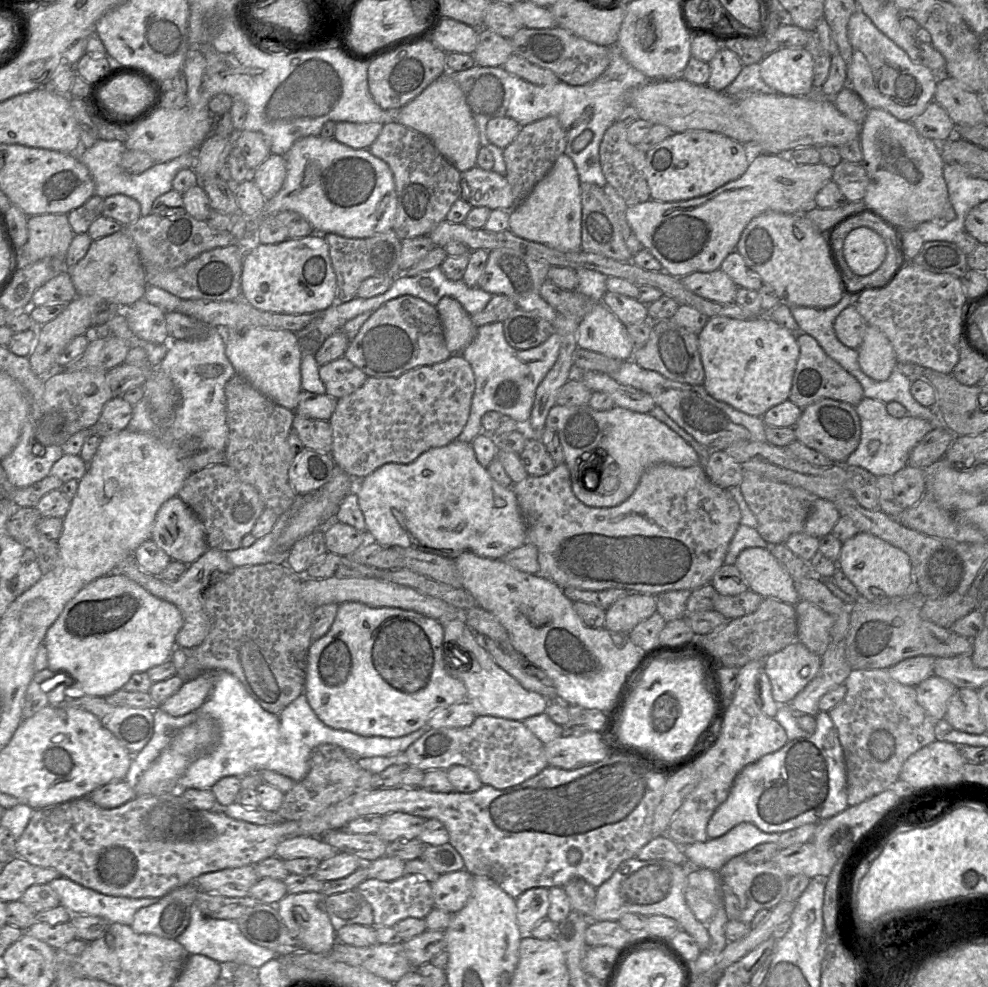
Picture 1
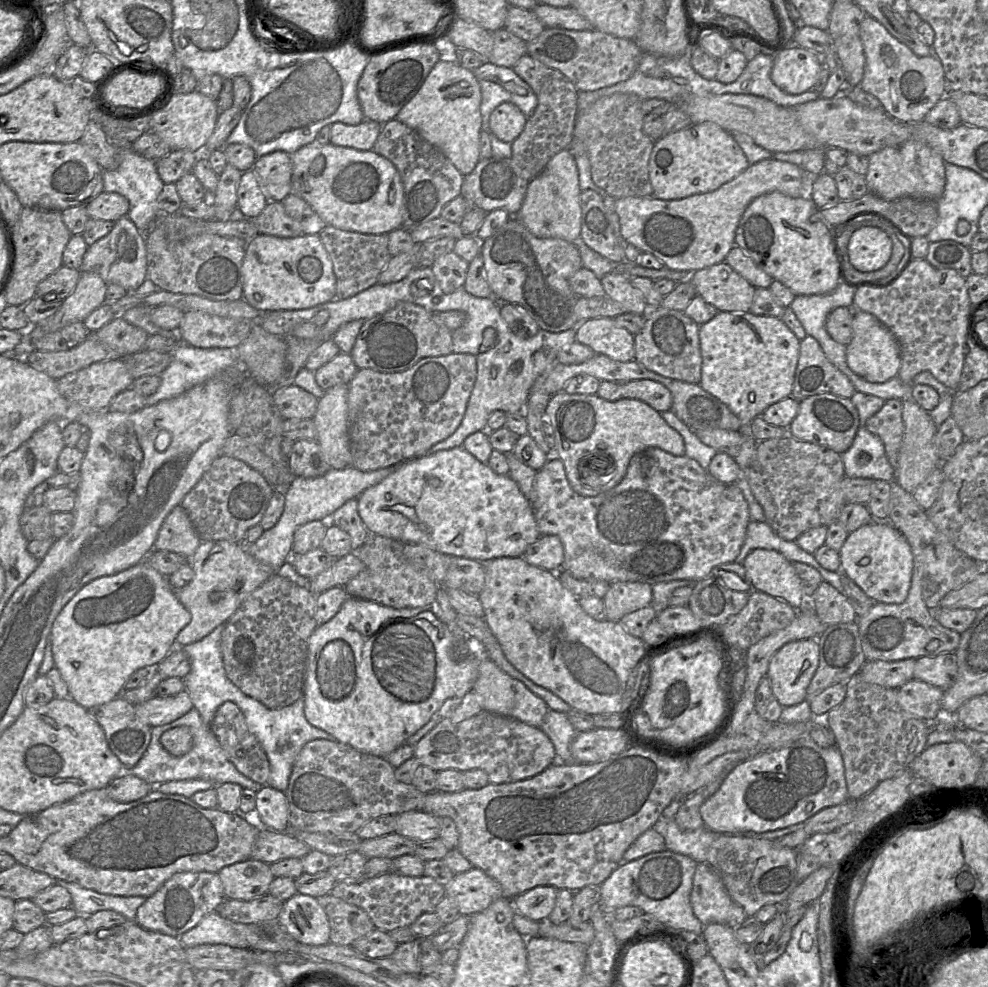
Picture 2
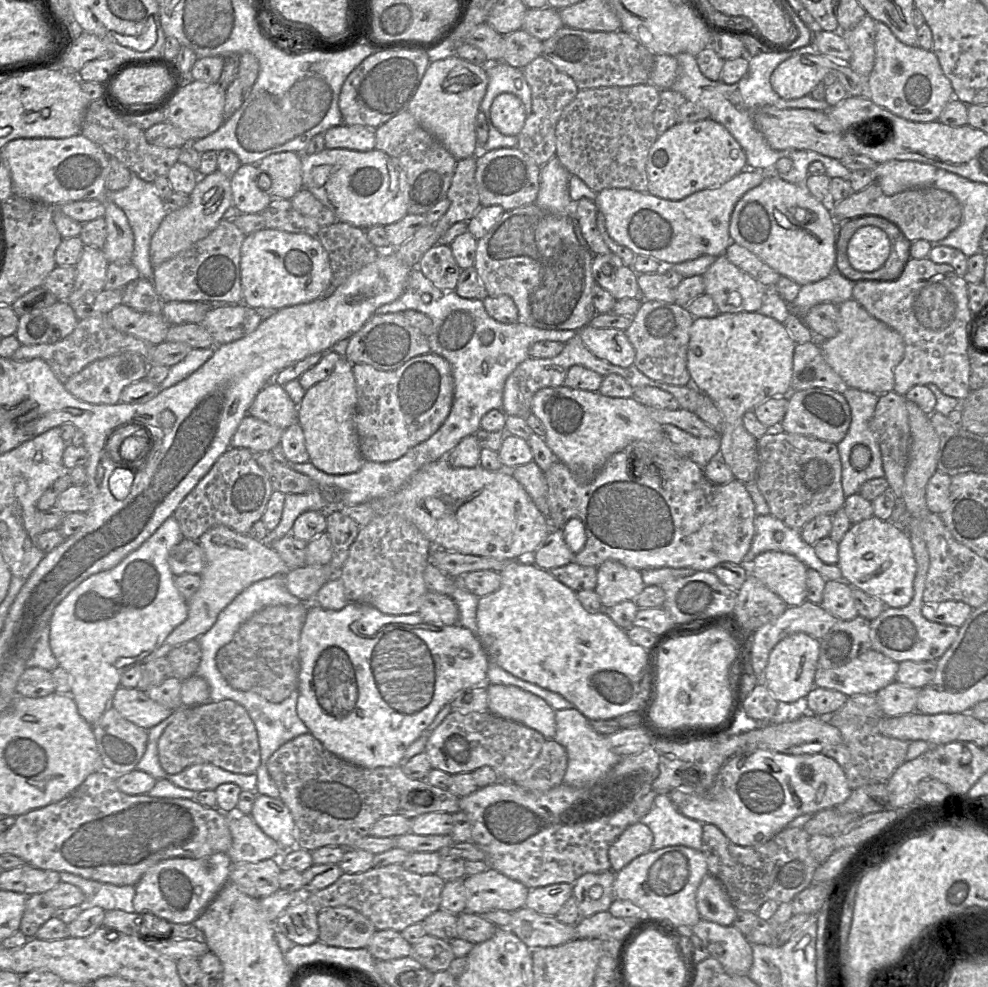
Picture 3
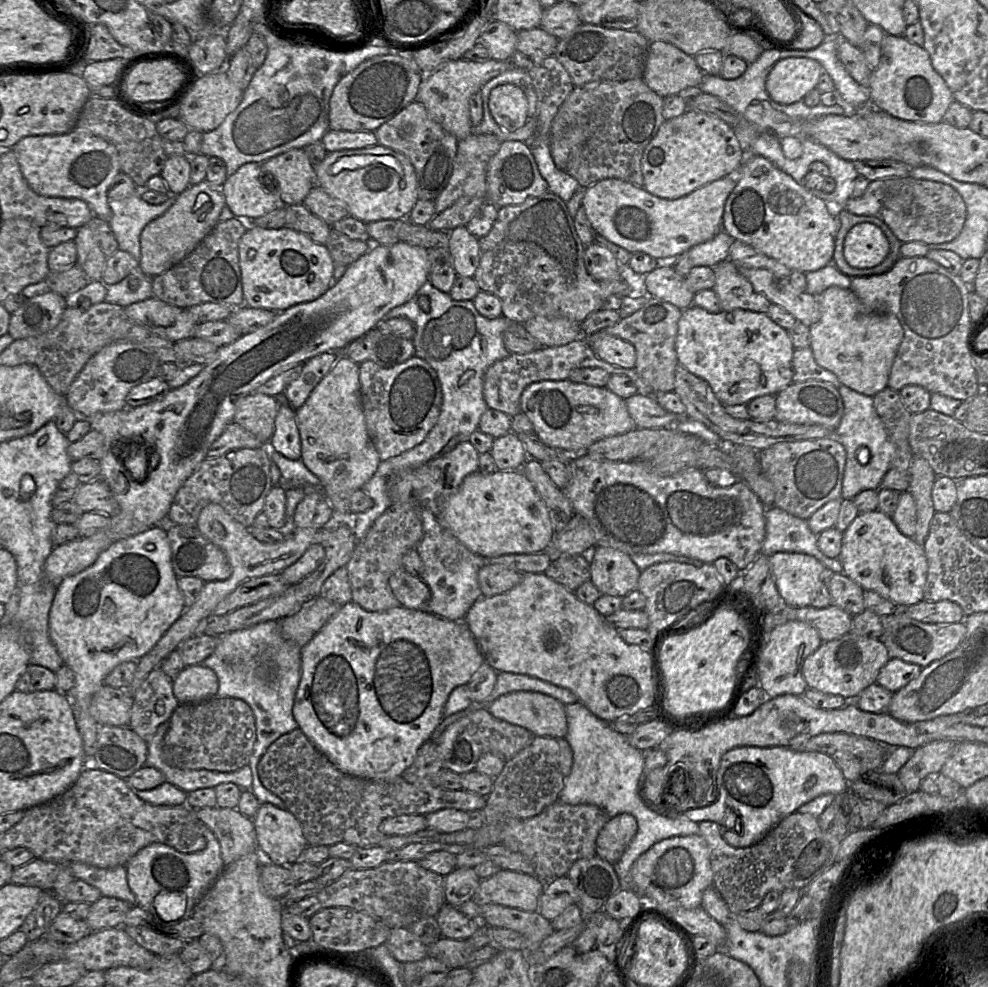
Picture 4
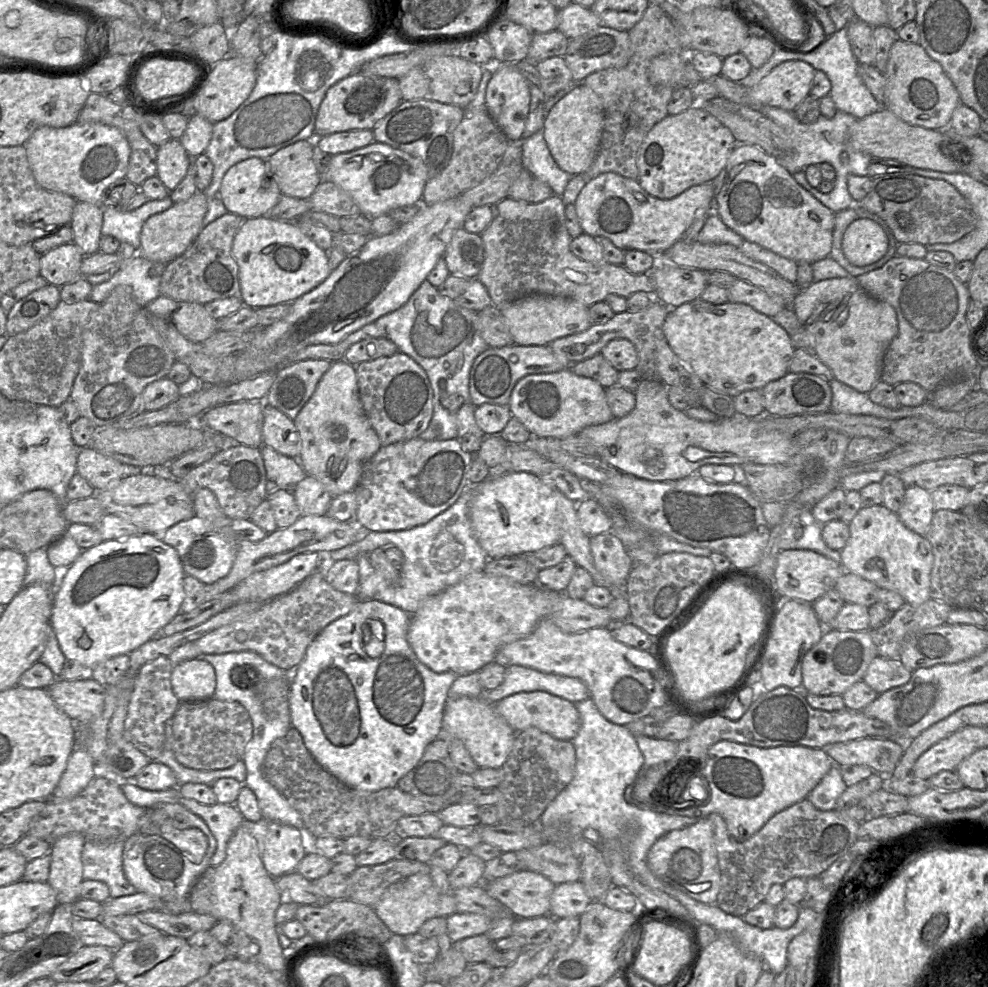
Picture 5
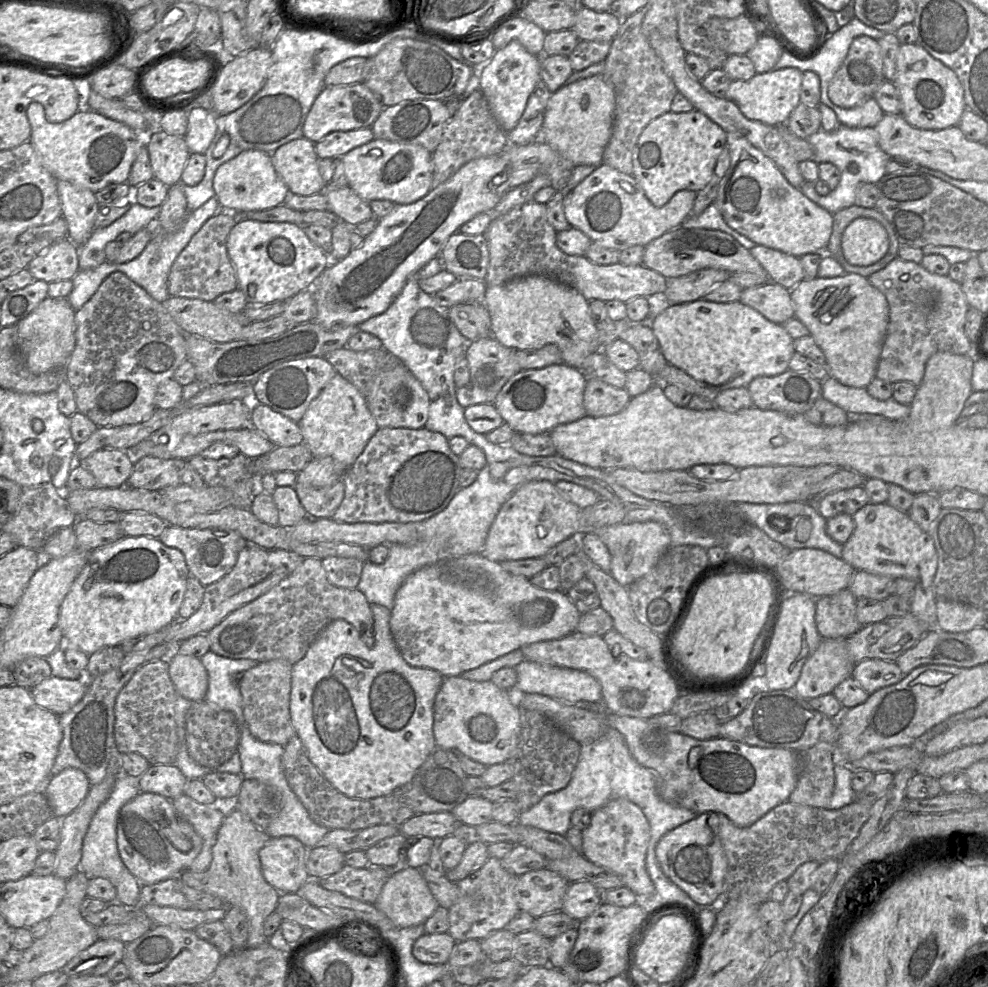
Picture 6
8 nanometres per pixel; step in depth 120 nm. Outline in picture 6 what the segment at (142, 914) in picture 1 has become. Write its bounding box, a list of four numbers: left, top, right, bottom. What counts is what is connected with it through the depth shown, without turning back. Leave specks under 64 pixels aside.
[116,792,199,885]

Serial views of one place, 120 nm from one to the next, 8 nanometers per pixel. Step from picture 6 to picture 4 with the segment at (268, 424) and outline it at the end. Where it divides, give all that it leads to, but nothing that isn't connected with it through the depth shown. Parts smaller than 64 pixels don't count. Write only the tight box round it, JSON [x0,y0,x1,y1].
[268,404,301,459]

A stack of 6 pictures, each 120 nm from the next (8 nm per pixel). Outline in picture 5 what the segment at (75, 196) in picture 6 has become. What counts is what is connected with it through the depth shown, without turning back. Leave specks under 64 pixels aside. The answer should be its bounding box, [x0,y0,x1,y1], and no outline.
[70,201,104,257]

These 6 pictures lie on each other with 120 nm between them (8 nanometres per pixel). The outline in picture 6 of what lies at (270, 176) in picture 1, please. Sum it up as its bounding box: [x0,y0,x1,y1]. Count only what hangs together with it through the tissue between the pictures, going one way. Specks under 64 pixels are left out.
[271,137,326,196]

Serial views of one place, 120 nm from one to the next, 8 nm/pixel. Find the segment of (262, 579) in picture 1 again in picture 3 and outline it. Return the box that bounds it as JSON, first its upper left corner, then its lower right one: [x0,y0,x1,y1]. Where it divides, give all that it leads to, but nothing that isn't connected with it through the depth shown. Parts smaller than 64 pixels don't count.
[216,601,310,703]

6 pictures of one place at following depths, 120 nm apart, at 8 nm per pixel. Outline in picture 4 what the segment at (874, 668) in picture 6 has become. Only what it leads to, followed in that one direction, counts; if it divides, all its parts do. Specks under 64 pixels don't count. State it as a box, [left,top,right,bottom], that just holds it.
[876,658,923,693]

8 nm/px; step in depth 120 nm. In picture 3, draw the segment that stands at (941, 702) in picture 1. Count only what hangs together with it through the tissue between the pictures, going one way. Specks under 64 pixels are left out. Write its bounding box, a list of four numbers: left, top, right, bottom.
[876,682,919,716]

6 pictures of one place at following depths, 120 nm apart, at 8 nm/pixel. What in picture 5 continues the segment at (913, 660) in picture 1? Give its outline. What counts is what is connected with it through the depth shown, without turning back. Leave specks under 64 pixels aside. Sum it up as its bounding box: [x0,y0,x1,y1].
[802,629,877,696]

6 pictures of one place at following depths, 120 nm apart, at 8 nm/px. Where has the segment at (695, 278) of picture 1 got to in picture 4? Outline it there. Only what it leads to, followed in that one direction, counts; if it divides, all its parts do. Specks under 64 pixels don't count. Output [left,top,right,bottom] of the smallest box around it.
[712,260,771,313]

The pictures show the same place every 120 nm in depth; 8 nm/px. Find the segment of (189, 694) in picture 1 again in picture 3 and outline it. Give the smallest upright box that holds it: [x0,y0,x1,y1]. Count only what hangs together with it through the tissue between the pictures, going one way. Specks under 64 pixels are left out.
[110,687,173,730]

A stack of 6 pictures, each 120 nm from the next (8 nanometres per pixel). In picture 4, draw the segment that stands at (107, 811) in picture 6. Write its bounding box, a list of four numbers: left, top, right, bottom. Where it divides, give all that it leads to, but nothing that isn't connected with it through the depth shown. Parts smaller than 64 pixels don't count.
[69,862,138,907]

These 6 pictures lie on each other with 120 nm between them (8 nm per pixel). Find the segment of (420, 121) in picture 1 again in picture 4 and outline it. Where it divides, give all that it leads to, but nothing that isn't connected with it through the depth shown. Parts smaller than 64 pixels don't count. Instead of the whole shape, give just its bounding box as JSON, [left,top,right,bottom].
[416,58,515,140]

